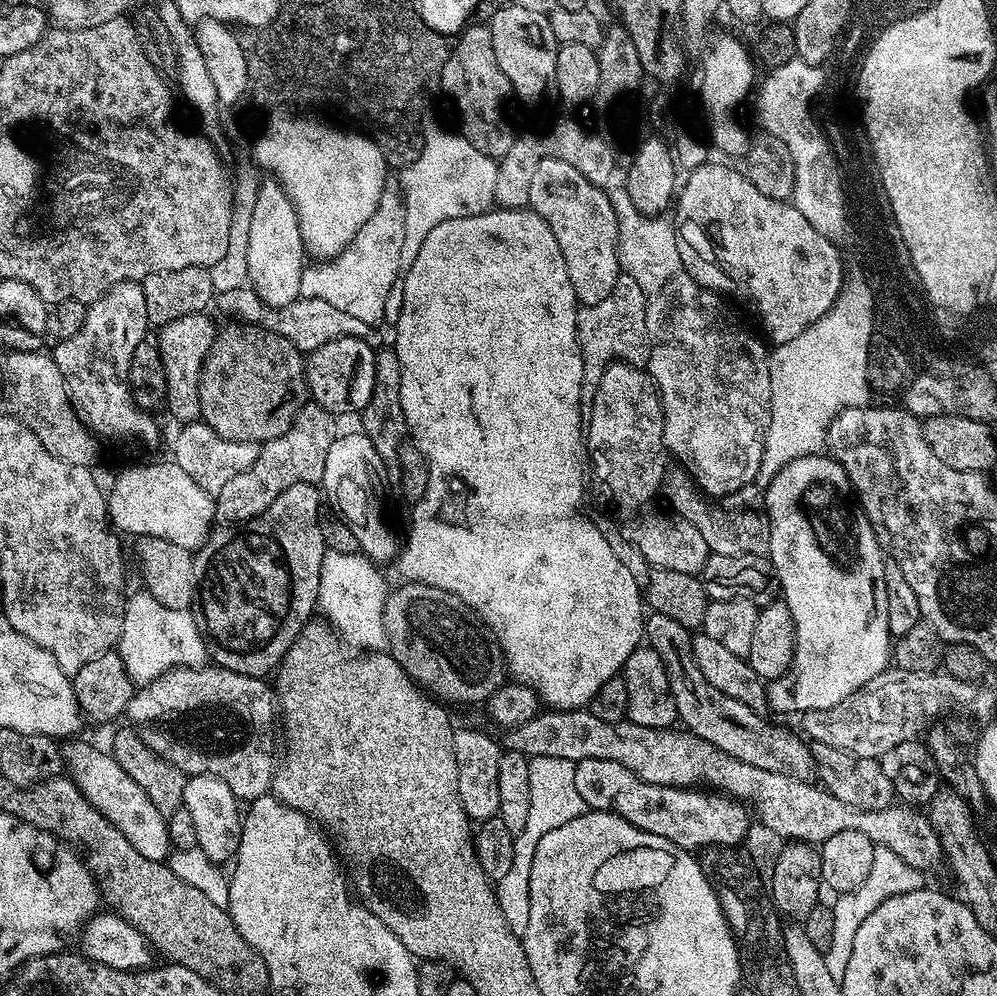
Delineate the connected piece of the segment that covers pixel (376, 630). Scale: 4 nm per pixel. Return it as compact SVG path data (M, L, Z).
M363 552L335 553L336 592L328 578L321 579L319 611L327 618L339 639L354 650L380 650L387 645L384 629L384 604L388 600L389 585L384 585L384 576Z

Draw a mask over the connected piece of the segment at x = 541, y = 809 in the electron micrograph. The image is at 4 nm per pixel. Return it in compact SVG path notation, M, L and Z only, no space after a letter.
M531 757L530 766L530 814L526 817L526 826L515 836L513 842L513 861L510 865L509 876L502 878L496 885L496 897L502 906L502 914L506 922L512 928L513 934L523 937L526 922L530 922L530 866L532 855L538 846L538 842L550 830L558 830L558 826L566 826L574 818L583 816L586 811L584 799L574 786L573 761L566 758L542 758Z

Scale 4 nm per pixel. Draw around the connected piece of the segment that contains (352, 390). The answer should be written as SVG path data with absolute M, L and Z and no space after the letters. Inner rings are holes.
M342 336L315 349L306 360L308 395L318 407L330 414L360 414L374 394L375 356L371 343L358 337Z

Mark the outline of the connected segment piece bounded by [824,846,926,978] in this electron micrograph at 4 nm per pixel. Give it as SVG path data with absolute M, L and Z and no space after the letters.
M874 847L874 862L870 862L870 874L866 874L866 878L853 892L837 895L835 897L836 905L831 905L833 937L830 941L830 948L824 953L824 961L828 964L830 974L834 974L837 978L846 974L846 962L850 962L854 934L866 918L866 914L870 914L887 896L913 892L925 887L925 884L926 880L921 872L914 866L907 864L897 852L889 848Z

